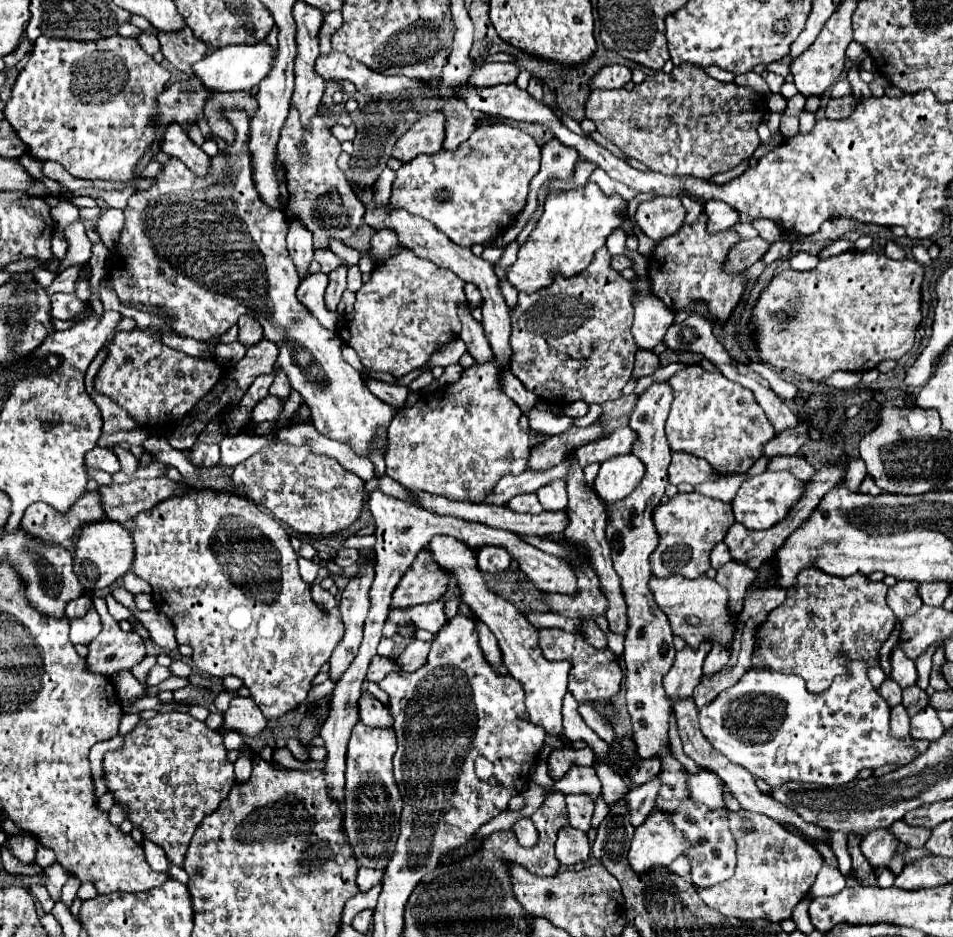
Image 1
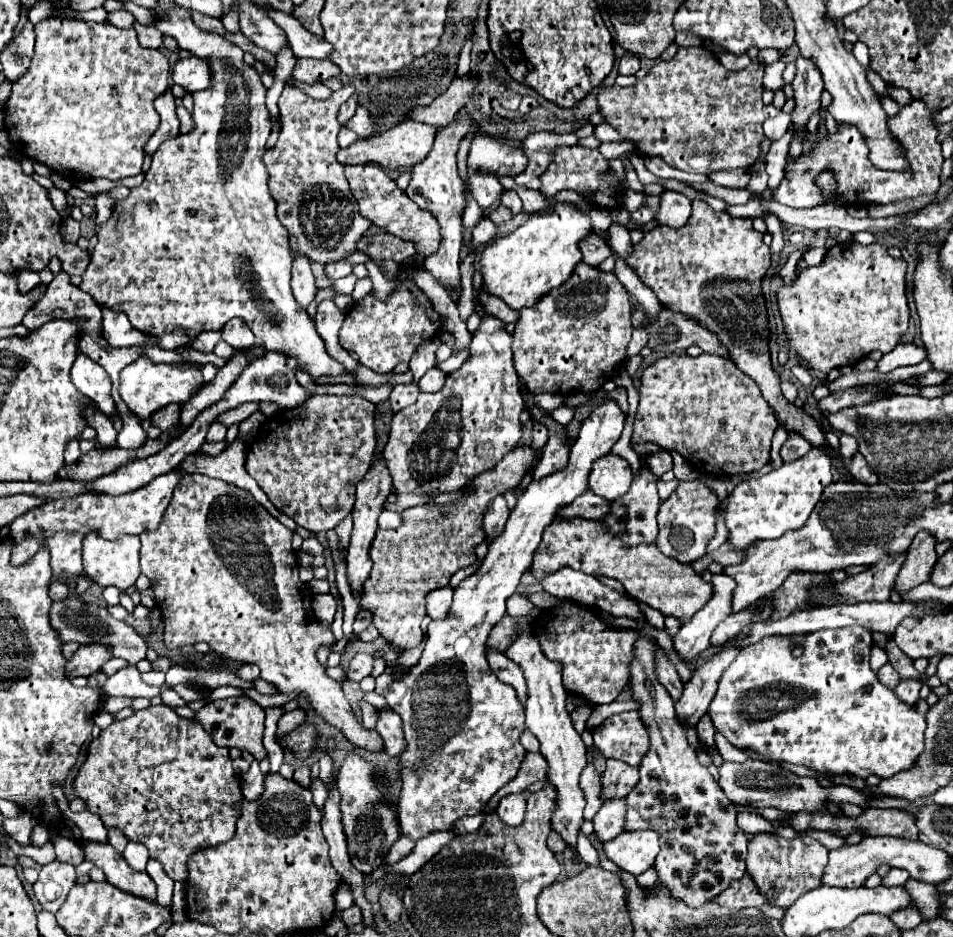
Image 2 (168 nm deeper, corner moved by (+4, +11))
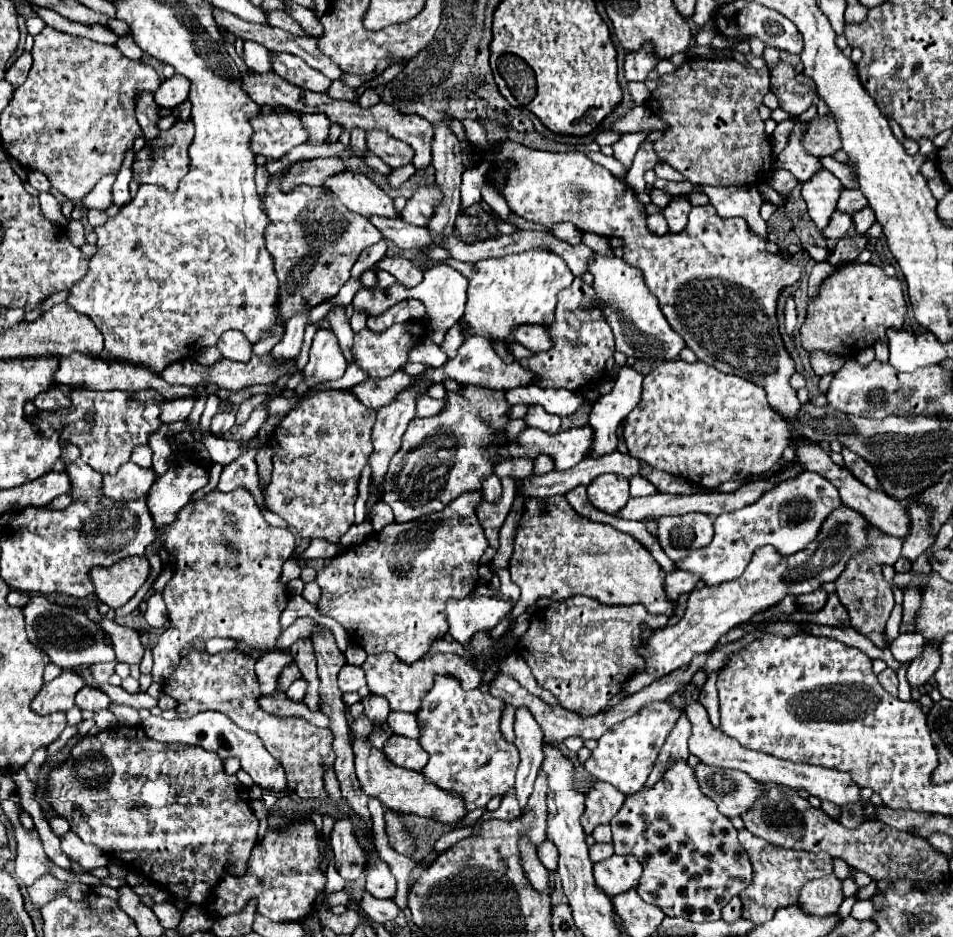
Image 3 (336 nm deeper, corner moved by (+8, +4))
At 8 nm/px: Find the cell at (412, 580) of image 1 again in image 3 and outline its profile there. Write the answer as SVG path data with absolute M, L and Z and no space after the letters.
M469 491L469 495L453 499L445 511L423 515L407 523L393 521L379 533L367 537L361 545L347 547L317 573L315 581L321 587L321 611L339 621L347 629L351 643L363 647L367 653L391 651L405 663L419 661L429 649L429 643L447 633L445 601L449 597L471 595L477 587L479 559L489 547L485 529L477 517L481 501L483 491Z

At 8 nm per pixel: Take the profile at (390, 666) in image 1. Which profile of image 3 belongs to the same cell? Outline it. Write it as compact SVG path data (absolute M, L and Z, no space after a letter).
M345 665L339 671L339 689L343 693L347 691L359 691L365 685L365 671L357 665Z

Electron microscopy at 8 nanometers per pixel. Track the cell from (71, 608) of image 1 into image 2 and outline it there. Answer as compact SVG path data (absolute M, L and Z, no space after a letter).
M51 580L49 582L49 596L51 596L51 600L53 602L57 602L57 600L63 600L65 596L67 596L67 586L65 584L61 584L59 580Z

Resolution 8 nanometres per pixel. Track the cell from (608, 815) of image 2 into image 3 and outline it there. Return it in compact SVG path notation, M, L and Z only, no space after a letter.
M595 843L591 849L589 849L589 857L591 861L601 861L601 859L607 859L609 855L613 855L613 843Z

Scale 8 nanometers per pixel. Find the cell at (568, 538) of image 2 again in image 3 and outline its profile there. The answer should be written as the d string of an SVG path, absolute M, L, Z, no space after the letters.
M563 495L543 499L543 505L547 513L541 513L541 499L527 499L525 503L525 515L519 521L519 529L515 535L515 549L511 555L511 575L513 583L521 589L521 599L517 601L515 609L517 613L525 611L527 605L537 601L539 597L549 597L553 601L561 601L573 595L587 595L591 599L597 599L605 605L643 605L651 613L663 613L663 615L675 615L677 601L671 601L663 589L665 583L665 569L653 559L653 555L631 535L617 531L611 525L591 521L579 513L567 503Z

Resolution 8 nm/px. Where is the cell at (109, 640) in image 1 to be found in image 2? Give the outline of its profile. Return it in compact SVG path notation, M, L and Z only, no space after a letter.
M89 644L89 646L79 646L79 650L73 654L73 658L65 664L65 676L75 678L75 676L91 676L101 666L109 660L109 648L101 644Z

